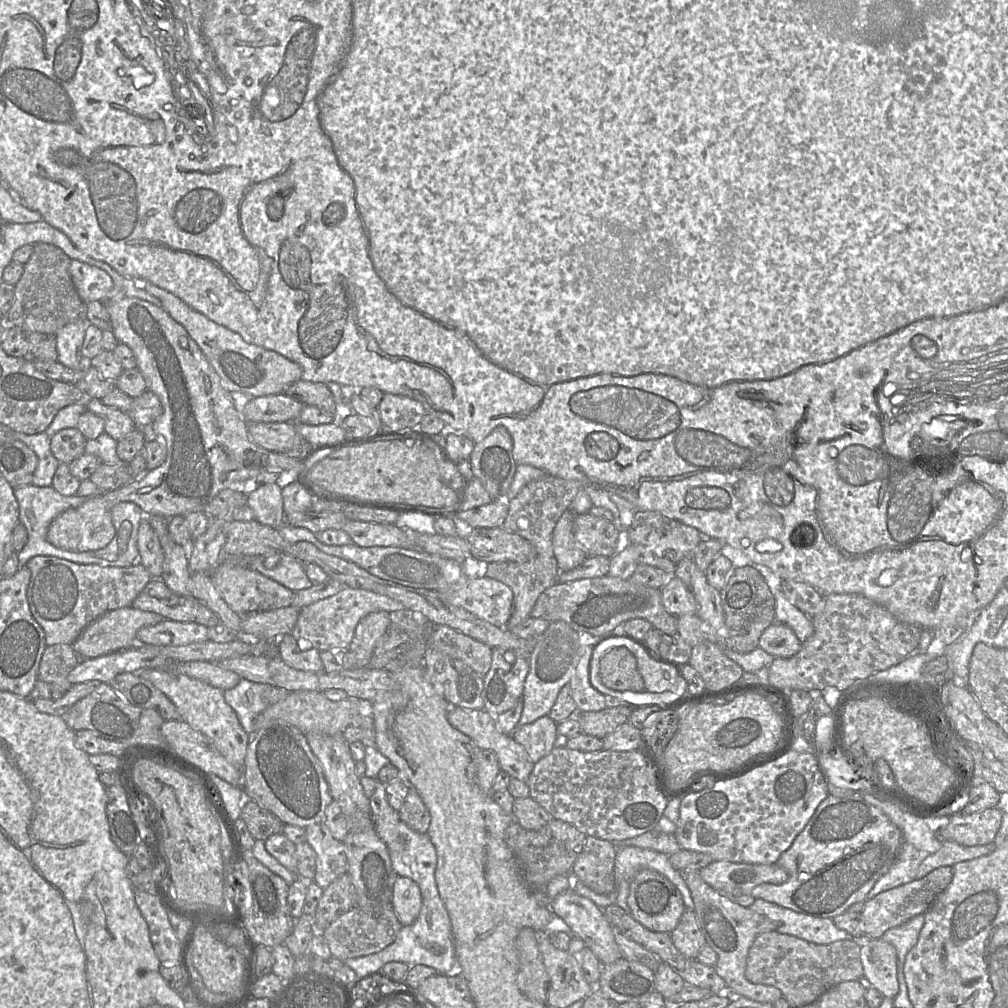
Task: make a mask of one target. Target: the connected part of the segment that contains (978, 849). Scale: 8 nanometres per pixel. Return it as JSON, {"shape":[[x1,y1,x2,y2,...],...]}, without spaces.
{"shape":[[943,841,940,849,925,858,920,864,916,879,923,878,928,873,942,866,951,867,963,861,988,855,996,848,995,843,978,846,963,846,954,841]]}

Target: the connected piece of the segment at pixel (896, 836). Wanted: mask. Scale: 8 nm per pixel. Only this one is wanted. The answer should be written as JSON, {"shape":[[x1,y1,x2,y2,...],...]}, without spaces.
{"shape":[[859,793,853,794,849,797,834,797,828,795,817,807,811,819,806,824,805,828,801,833,795,838,792,845,784,851,779,857,778,861,775,863,782,869,784,869,788,874,788,879,779,885,771,883,762,883,757,885,752,890,752,895,755,899,763,899,768,902,773,902,782,907,791,909,793,911,821,918,834,918,837,915,842,914,847,911,847,909,857,903,865,902,866,895,878,882,878,880,889,870,892,864,897,859,901,847,903,844,903,835,901,830,877,807,873,806,871,803,865,801]]}

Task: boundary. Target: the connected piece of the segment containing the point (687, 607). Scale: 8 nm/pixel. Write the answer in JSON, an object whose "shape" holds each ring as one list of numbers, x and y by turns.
{"shape":[[675,575,661,588,661,599,665,609,675,617,698,612,693,592]]}

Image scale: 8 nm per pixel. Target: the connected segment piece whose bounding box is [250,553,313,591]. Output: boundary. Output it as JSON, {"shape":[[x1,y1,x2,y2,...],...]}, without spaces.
{"shape":[[281,553,280,555,279,564,272,569,264,566,263,557,257,557,251,560,250,569,260,572,292,591,310,588,313,583,306,575,304,563,286,553]]}

